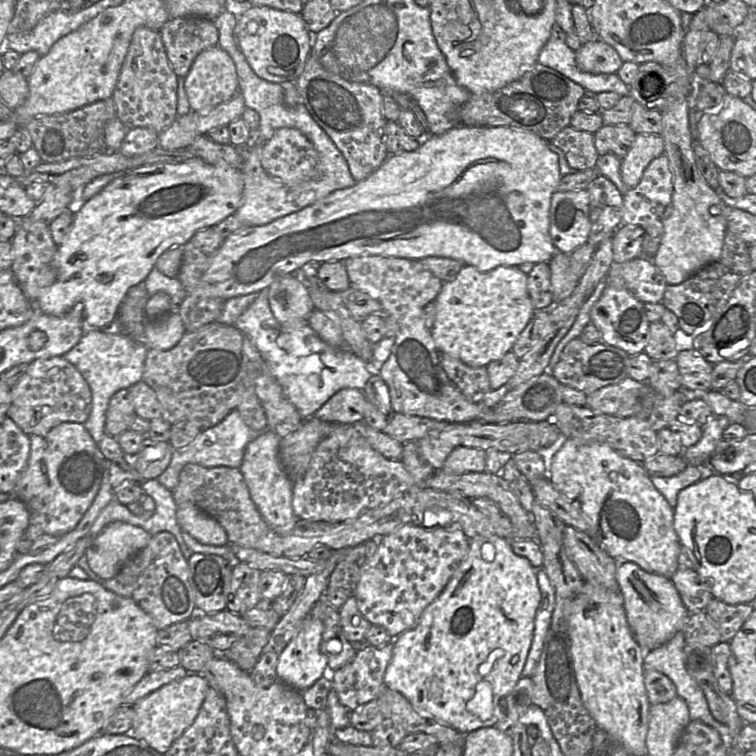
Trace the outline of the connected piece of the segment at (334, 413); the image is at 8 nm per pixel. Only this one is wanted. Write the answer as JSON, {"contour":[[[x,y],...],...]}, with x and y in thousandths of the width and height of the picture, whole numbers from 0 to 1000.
{"contour":[[[452,515],[419,542],[414,552],[451,561],[481,558],[484,532],[485,526],[479,516]]]}

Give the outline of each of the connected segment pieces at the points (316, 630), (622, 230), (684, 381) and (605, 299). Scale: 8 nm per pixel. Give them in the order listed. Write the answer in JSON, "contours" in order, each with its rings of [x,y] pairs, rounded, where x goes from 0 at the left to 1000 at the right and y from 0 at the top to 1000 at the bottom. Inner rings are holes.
{"contours":[[[[407,815],[396,836],[369,864],[368,899],[396,914],[411,909],[430,890],[433,869],[425,862],[427,823]]],[[[821,298],[811,311],[811,347],[824,348],[851,339],[852,303],[844,298]]],[[[918,462],[898,464],[894,472],[902,513],[940,516],[943,481]]],[[[804,377],[780,414],[782,427],[795,439],[798,454],[820,460],[833,471],[852,466],[858,452],[860,433],[852,402],[831,384]]]]}

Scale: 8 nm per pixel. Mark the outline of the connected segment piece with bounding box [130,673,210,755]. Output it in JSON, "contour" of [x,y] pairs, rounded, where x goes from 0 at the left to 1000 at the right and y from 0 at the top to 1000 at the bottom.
{"contour":[[[247,892],[245,896],[214,907],[176,931],[179,948],[172,970],[184,979],[190,979],[212,997],[220,996],[229,981],[235,978],[258,954],[278,910],[275,901],[266,892]]]}

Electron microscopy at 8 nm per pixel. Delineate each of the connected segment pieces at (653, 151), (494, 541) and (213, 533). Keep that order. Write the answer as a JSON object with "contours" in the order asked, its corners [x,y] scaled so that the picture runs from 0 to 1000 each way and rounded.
{"contours":[[[[841,177],[829,205],[821,210],[821,237],[833,250],[848,238],[862,212],[878,204],[878,185],[870,177]]],[[[656,708],[623,713],[618,735],[587,780],[562,804],[552,828],[522,844],[519,870],[508,892],[508,905],[529,915],[557,946],[571,946],[577,951],[586,952],[611,971],[619,971],[638,962],[653,960],[663,948],[665,925],[679,913],[689,896],[702,854],[708,813],[716,794],[709,755],[697,738],[679,730],[676,714]]],[[[242,665],[235,669],[233,683],[241,702],[250,705],[262,717],[283,722],[303,720],[296,698],[255,667]]]]}

